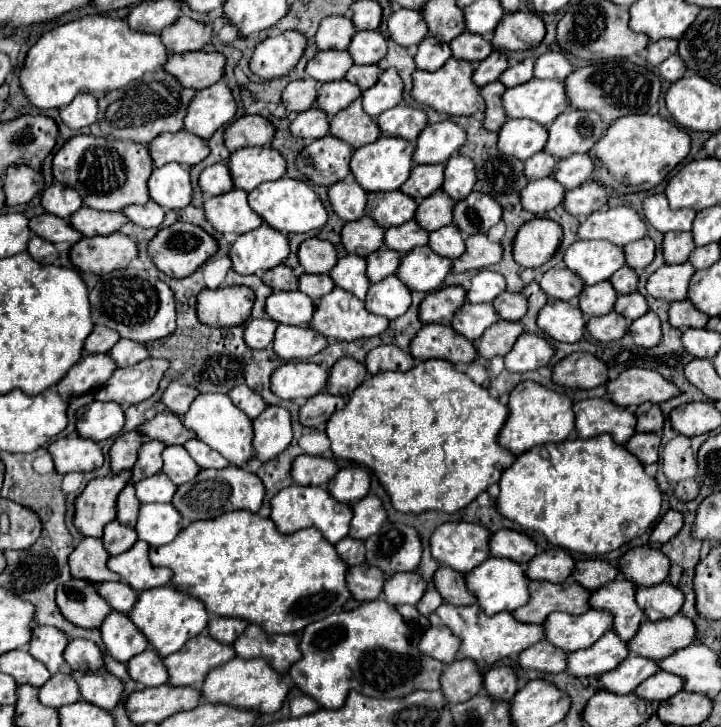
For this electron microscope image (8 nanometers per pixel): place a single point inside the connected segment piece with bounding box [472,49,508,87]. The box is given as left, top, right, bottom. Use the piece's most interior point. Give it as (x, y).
(489, 70)

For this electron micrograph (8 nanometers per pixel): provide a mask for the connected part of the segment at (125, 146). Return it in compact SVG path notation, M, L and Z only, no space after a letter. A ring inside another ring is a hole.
M76 135L66 141L52 161L54 179L80 193L82 203L98 211L120 211L124 205L146 203L148 187L146 181L152 173L152 159L144 145L130 141L116 141L104 137Z

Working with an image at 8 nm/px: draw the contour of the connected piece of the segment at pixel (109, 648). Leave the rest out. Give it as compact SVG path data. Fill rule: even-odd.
M112 611L104 619L104 623L100 625L100 633L106 653L120 663L126 663L130 657L138 655L148 647L148 641L140 637L140 631L132 627L132 621L128 621L126 615L116 611Z

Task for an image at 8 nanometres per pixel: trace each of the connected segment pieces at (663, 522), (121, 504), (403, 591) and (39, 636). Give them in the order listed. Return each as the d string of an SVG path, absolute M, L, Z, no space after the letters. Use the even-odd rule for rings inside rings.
M670 509L670 511L656 523L656 527L652 529L648 545L654 547L654 549L662 547L666 541L670 541L670 539L680 531L680 527L682 527L682 515L680 515L678 511L672 511L672 509Z
M128 483L120 491L120 495L118 495L118 503L116 503L118 515L116 515L116 521L120 521L122 525L134 527L136 525L136 513L138 513L138 509L140 509L140 501L134 495L134 485Z
M398 573L396 577L388 577L384 583L386 603L392 607L398 605L416 605L424 595L426 583L418 573Z
M36 625L32 629L32 639L28 643L28 653L42 661L46 665L46 669L50 669L50 673L56 673L64 667L64 659L62 659L62 651L68 643L68 637L56 629L56 627L44 627L44 625Z

